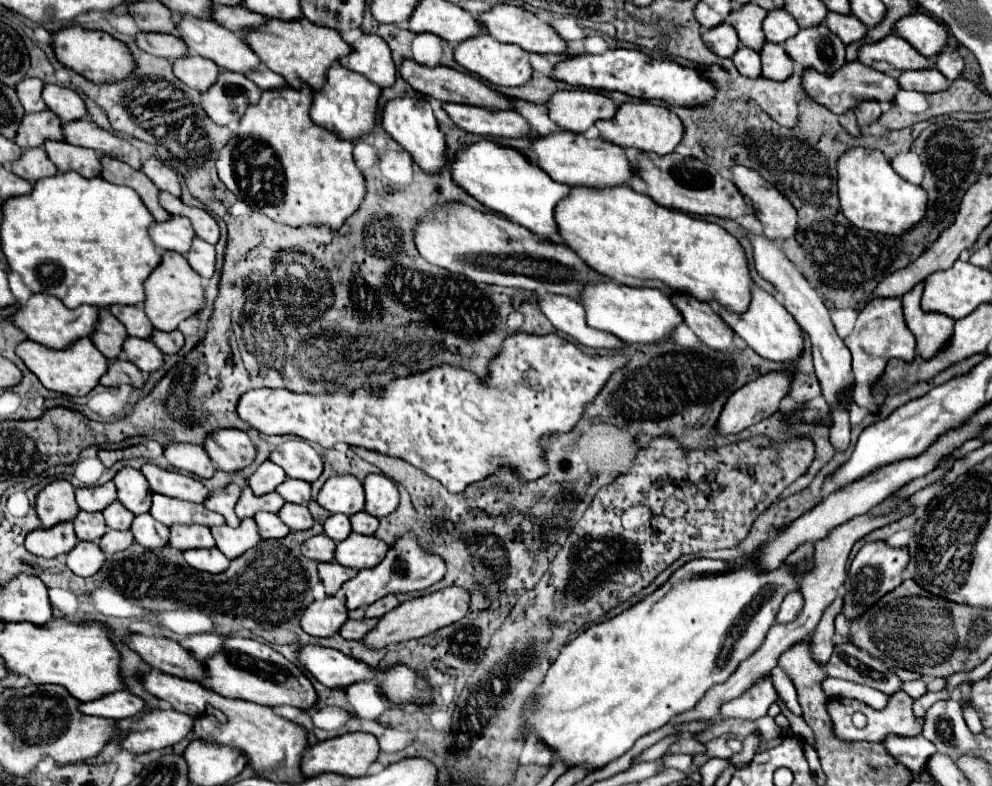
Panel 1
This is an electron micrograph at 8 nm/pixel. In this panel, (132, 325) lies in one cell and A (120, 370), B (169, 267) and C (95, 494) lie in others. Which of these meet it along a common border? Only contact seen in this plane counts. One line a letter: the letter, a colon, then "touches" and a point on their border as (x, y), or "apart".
A: apart
B: touches (148, 317)
C: apart

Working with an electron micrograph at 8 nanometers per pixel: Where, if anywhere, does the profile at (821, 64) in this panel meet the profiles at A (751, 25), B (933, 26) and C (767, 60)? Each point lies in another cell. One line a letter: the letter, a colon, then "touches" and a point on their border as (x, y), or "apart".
A: apart
B: apart
C: touches (788, 55)

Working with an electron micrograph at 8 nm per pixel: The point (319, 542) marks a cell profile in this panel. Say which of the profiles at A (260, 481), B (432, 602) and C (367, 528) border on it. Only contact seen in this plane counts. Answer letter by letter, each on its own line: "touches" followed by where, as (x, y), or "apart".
A: apart
B: apart
C: apart

